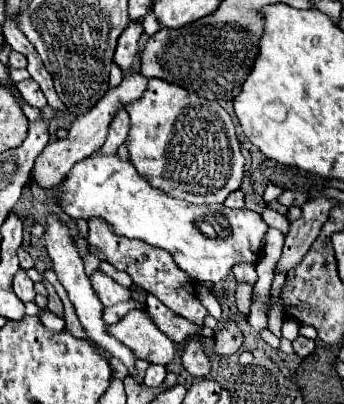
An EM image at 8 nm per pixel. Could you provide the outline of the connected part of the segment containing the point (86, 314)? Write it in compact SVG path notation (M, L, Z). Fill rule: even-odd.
M47 215L45 245L47 245L49 259L53 261L53 269L55 269L57 277L59 277L61 285L65 287L65 291L67 291L67 295L69 295L69 299L71 299L75 311L77 311L77 317L79 317L81 325L85 327L87 335L89 335L95 343L99 343L101 347L105 347L113 357L121 359L121 361L127 365L129 373L135 373L135 361L137 361L137 359L133 357L133 353L129 353L129 349L125 349L125 345L121 345L119 341L115 341L115 337L109 337L109 333L105 333L107 323L101 319L103 305L101 305L101 301L97 301L97 293L93 293L91 281L87 279L87 275L85 275L85 271L83 271L83 261L81 261L81 257L79 257L79 253L77 253L73 241L71 241L71 237L69 237L69 229L67 229L55 215Z

